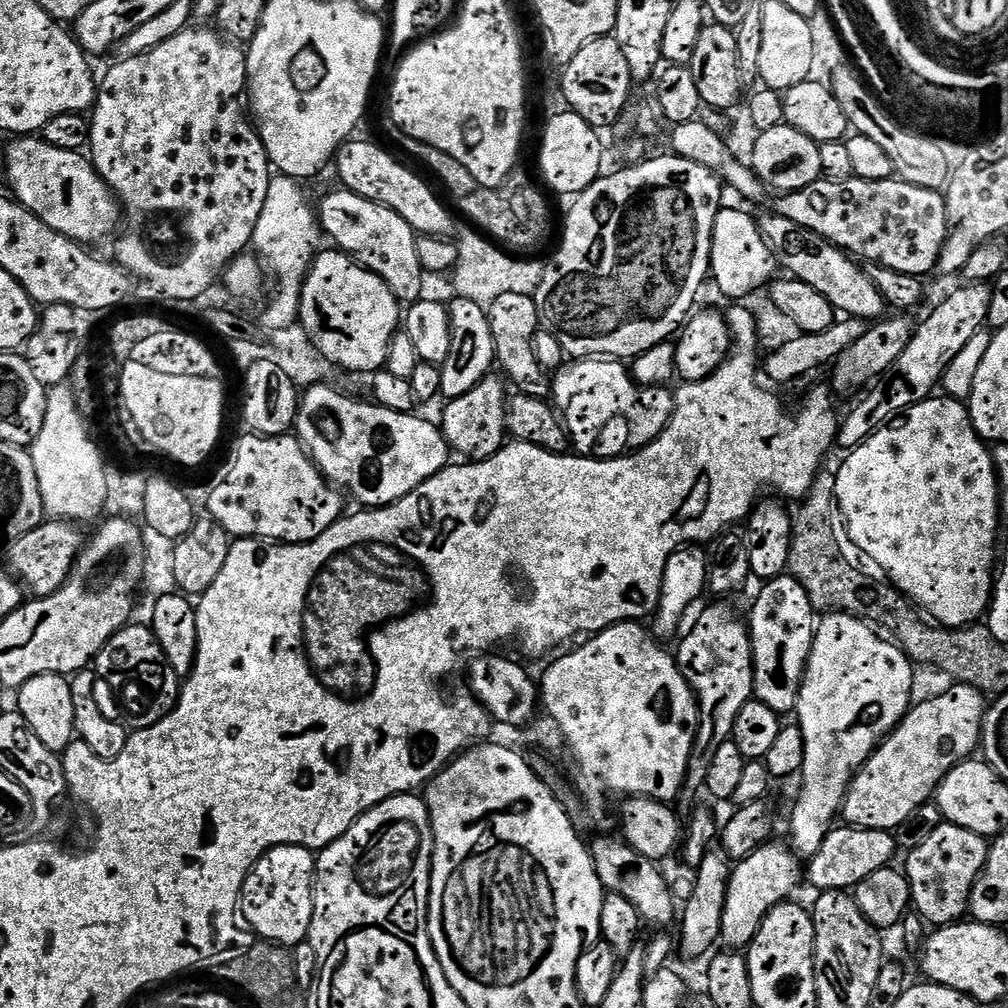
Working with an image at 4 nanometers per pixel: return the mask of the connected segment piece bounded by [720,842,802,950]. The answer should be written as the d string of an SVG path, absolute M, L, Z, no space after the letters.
M777 842L763 844L754 854L750 854L745 860L739 861L732 869L732 877L728 879L728 893L726 894L726 906L722 910L722 928L720 930L720 940L723 941L729 949L744 950L751 944L753 938L758 934L766 914L774 906L785 903L788 896L796 887L802 884L802 864L791 847L784 848Z

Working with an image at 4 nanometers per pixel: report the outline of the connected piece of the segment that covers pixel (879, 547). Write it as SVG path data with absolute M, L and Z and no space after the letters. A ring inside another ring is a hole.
M941 394L933 395L927 400L923 400L914 406L910 406L907 412L895 417L895 419L893 419L891 422L885 424L883 428L879 428L879 430L873 434L870 439L864 440L857 448L851 449L851 451L845 455L848 457L845 458L844 465L842 465L841 468L837 467L835 469L836 508L838 509L839 519L841 516L841 518L844 519L845 526L848 527L848 536L850 539L852 539L853 546L856 548L861 548L861 550L864 551L865 554L868 555L869 558L872 559L873 562L885 572L883 575L887 577L894 587L897 588L902 595L908 597L908 599L912 601L913 605L915 605L917 609L923 610L925 613L928 611L929 614L927 613L927 615L931 617L931 619L935 621L937 625L946 628L966 628L975 625L977 621L979 621L976 619L978 619L979 616L981 619L981 617L987 613L992 603L992 593L994 591L994 571L992 572L992 567L994 567L996 564L996 535L998 535L1000 532L1000 511L1002 511L1002 505L1000 502L1000 481L996 478L996 463L992 461L992 453L989 445L985 443L985 441L981 440L979 434L974 430L974 426L972 425L972 416L969 414L967 407L965 407L961 401L959 404L958 401L951 400L951 398L948 396L940 395Z

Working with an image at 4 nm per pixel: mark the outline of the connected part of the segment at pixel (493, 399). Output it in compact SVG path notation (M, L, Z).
M488 375L481 384L474 386L474 390L449 399L444 408L442 431L448 440L449 449L453 453L461 452L465 461L475 462L490 458L506 443L510 392L504 389L505 381L497 376Z

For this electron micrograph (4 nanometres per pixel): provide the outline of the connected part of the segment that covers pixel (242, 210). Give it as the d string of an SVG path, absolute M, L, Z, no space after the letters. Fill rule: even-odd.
M189 26L178 34L166 38L166 42L162 42L160 46L146 50L144 54L117 59L117 64L104 77L102 75L99 77L96 102L92 106L88 126L87 147L92 148L92 152L90 151L92 165L108 183L108 189L116 197L122 209L122 227L115 237L115 240L117 239L115 263L137 281L145 280L158 295L168 296L167 298L172 300L199 301L199 296L206 295L215 280L217 283L218 277L228 267L228 263L235 256L245 253L252 243L254 226L258 226L258 218L262 218L262 206L266 206L266 190L270 190L270 182L274 175L264 143L260 140L259 131L254 127L246 111L248 58L245 49L239 43L229 42L219 31L209 28Z

